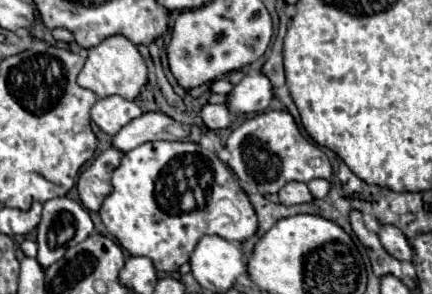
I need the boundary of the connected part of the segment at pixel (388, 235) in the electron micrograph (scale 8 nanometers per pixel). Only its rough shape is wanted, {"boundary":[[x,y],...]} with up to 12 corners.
{"boundary":[[383,225],[377,235],[389,255],[411,261],[407,237],[397,227]]}

